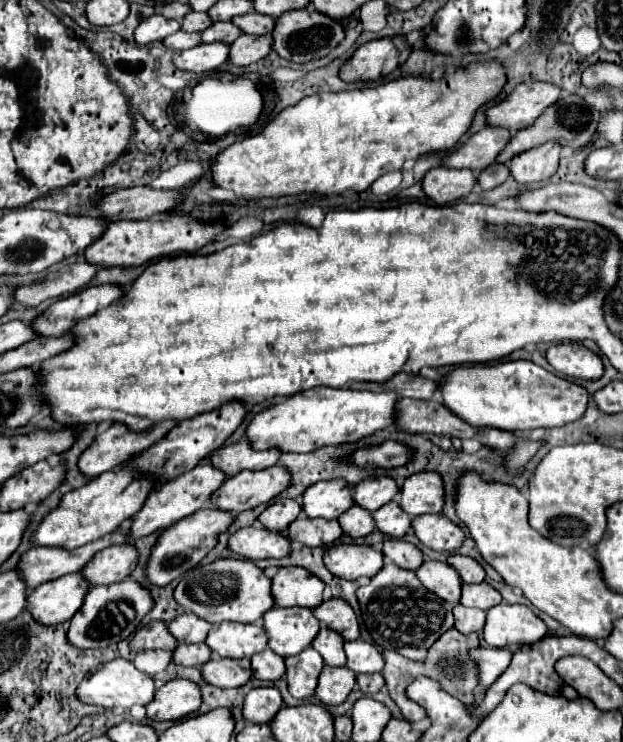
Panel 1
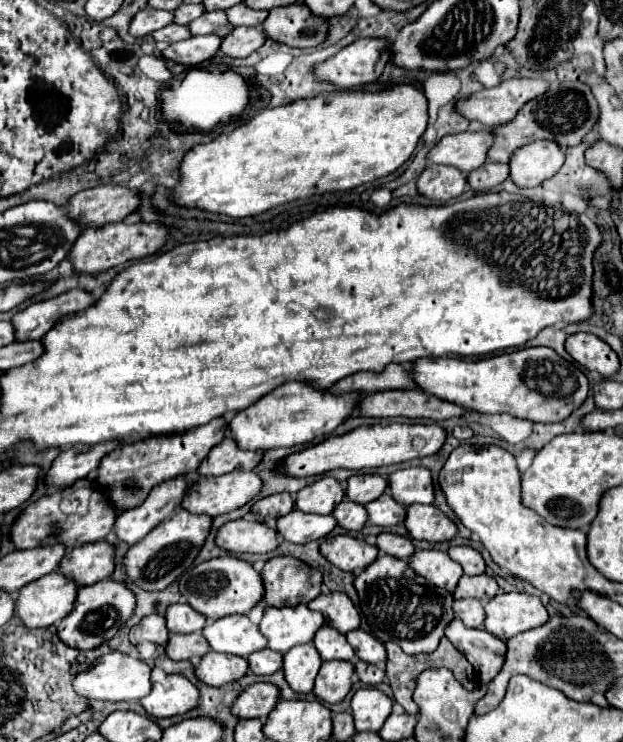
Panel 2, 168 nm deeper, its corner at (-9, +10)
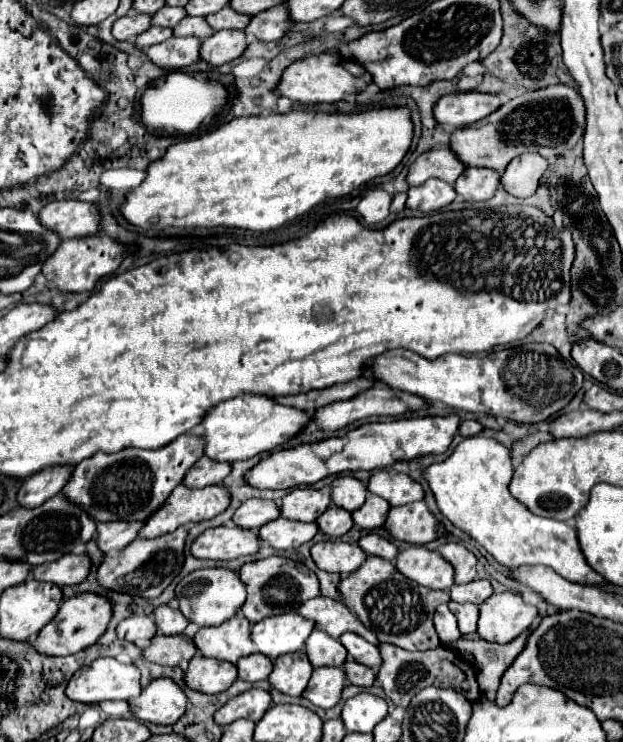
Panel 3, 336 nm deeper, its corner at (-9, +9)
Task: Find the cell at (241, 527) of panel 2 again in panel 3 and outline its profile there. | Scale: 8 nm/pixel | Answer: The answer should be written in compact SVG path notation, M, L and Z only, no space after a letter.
M219 526L205 530L193 544L191 552L203 560L233 560L239 556L251 556L259 552L257 530L231 526Z

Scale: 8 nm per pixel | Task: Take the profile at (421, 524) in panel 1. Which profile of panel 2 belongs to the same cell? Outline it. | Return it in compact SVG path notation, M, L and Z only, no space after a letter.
M409 505L405 515L405 527L413 539L431 543L449 541L457 533L455 523L435 505Z

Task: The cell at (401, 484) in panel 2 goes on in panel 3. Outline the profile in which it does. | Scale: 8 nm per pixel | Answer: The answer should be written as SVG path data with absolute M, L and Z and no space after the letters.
M381 470L375 476L371 476L367 488L385 498L391 506L403 506L409 502L417 502L425 498L425 492L419 482L415 482L411 476L401 472L389 472Z

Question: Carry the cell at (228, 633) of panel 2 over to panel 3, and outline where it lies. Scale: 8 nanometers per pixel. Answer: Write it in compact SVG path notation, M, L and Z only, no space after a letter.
M237 614L219 626L199 628L193 642L203 656L237 662L243 656L253 654L253 640L249 638L249 622L245 616Z

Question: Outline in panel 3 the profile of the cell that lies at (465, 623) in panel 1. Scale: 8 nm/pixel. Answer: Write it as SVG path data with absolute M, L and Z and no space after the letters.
M449 602L449 610L457 616L459 630L461 630L463 636L477 632L477 618L479 618L479 606L477 604Z

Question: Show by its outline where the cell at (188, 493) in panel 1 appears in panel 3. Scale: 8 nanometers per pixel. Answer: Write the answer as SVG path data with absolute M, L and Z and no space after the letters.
M101 522L97 524L97 544L105 554L113 554L133 542L145 522Z

